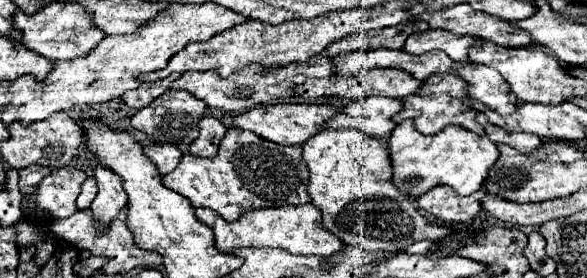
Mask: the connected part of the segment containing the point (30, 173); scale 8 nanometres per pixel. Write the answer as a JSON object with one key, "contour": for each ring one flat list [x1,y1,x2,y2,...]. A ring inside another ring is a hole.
{"contour":[[27,166,23,170,19,170,19,190,29,196,35,192,37,184,43,180,43,176,47,176,51,172,51,168,47,166]]}

